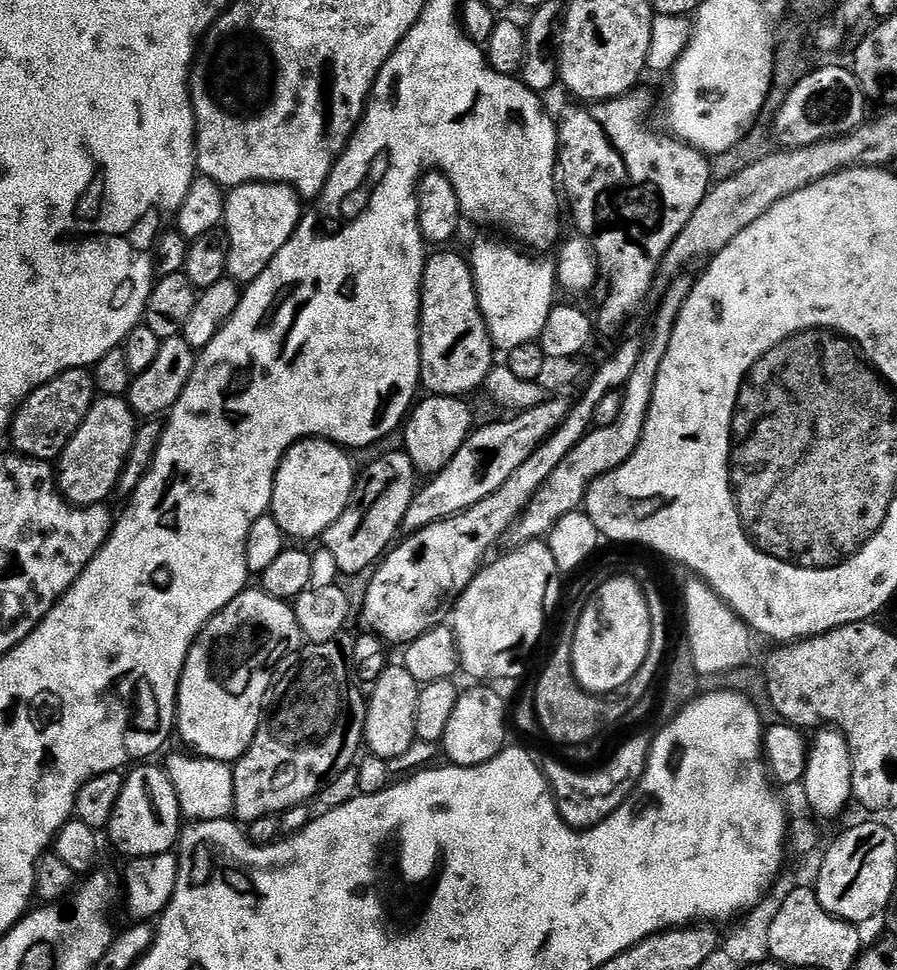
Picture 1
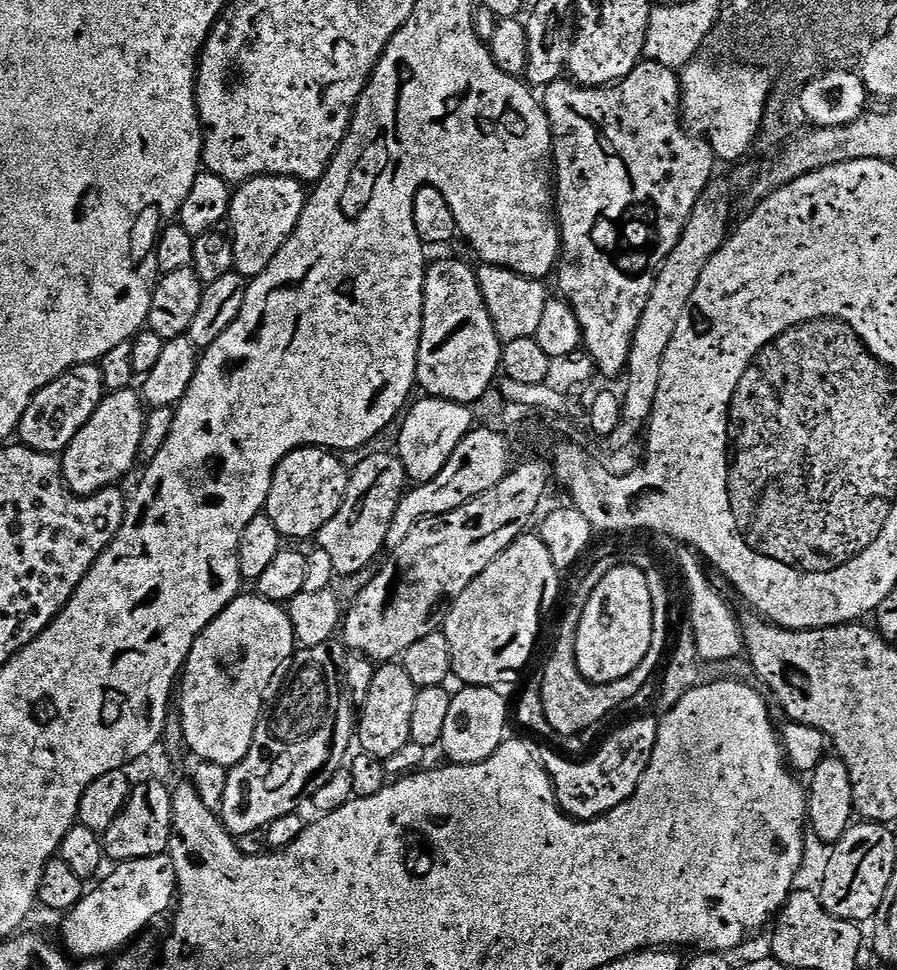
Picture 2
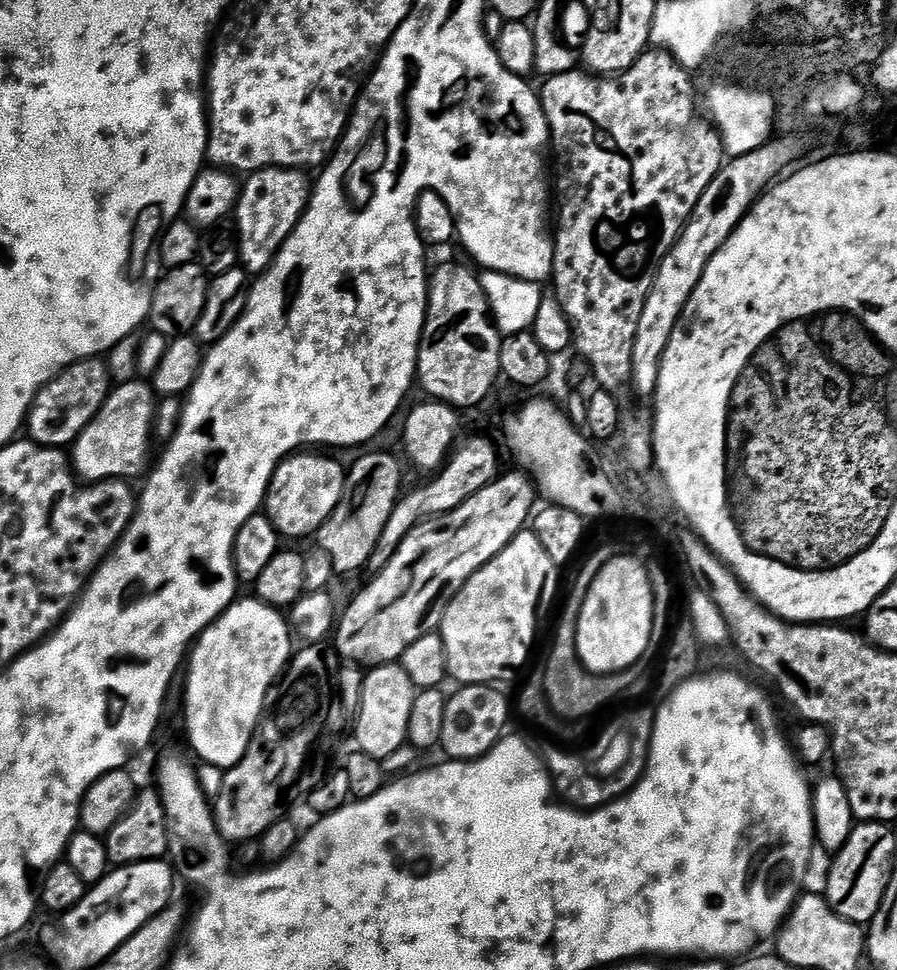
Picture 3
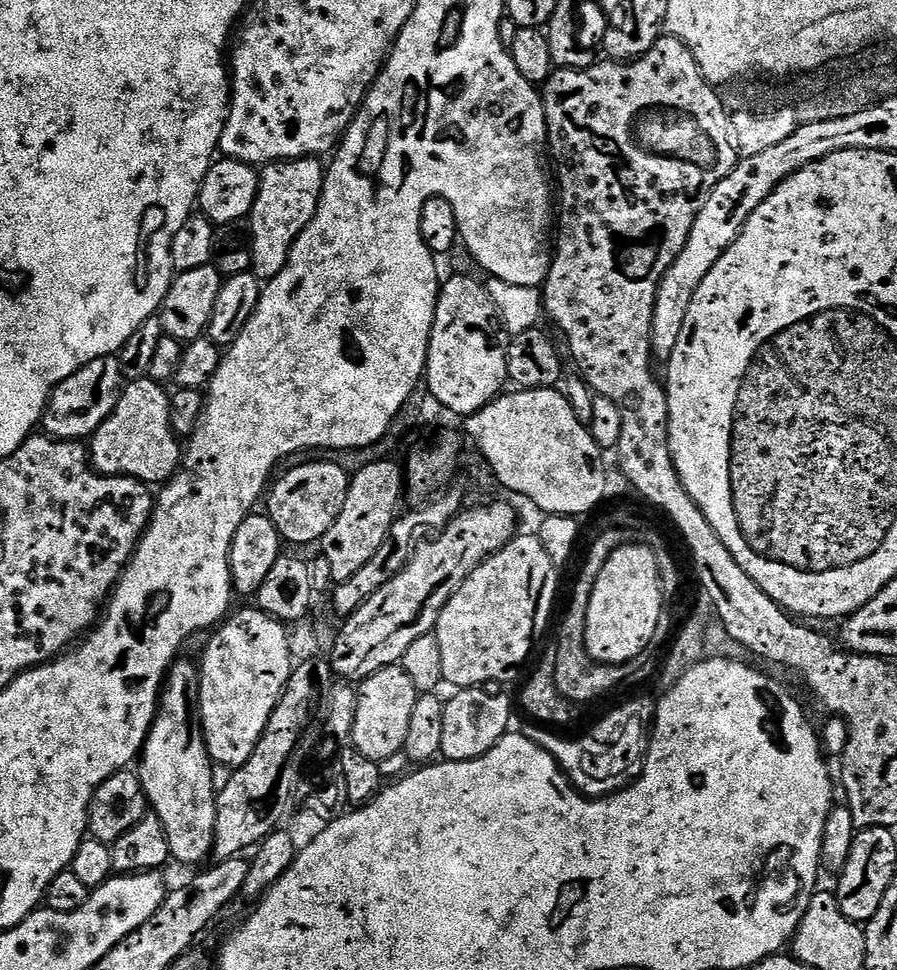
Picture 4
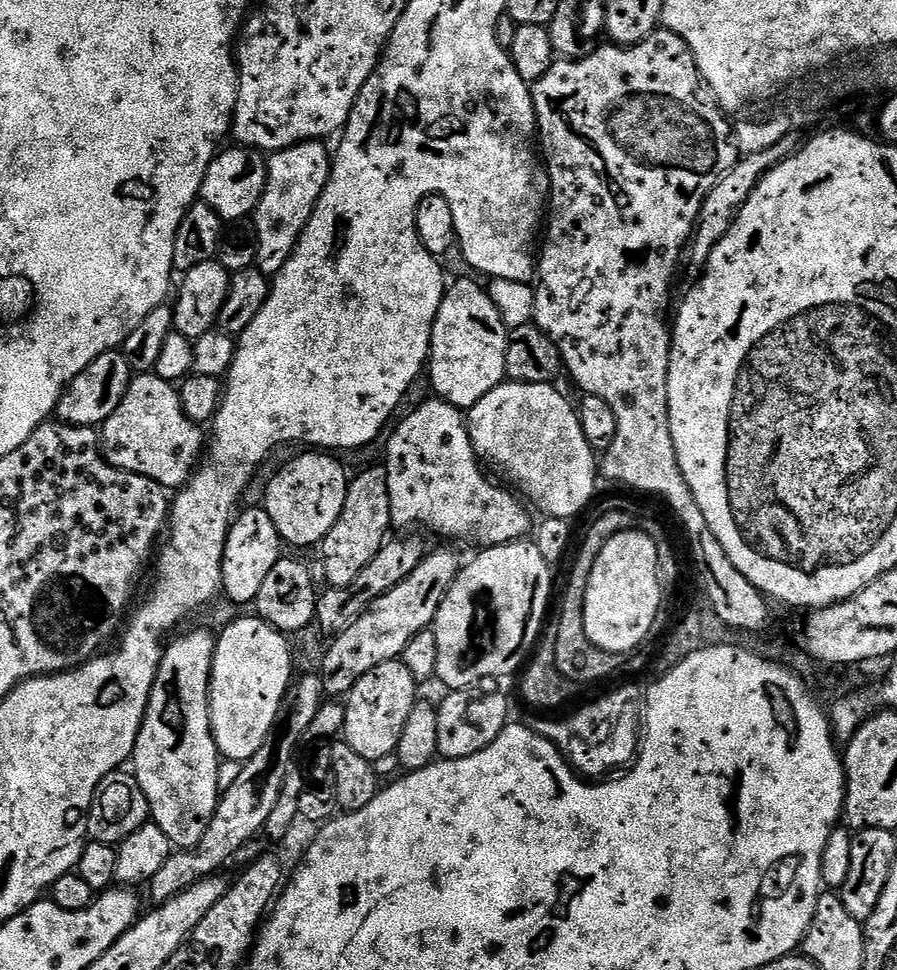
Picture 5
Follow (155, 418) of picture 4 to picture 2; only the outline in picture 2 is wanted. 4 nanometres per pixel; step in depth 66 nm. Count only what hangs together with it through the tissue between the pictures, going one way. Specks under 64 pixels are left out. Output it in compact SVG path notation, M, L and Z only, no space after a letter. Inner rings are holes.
M128 388L122 389L121 392L109 391L90 418L90 422L86 422L82 430L78 430L70 446L62 453L64 479L77 496L93 496L103 488L113 487L120 482L116 480L122 479L135 466L136 459L140 456L140 443L144 440L144 408L146 409L146 404L139 391L131 392Z

